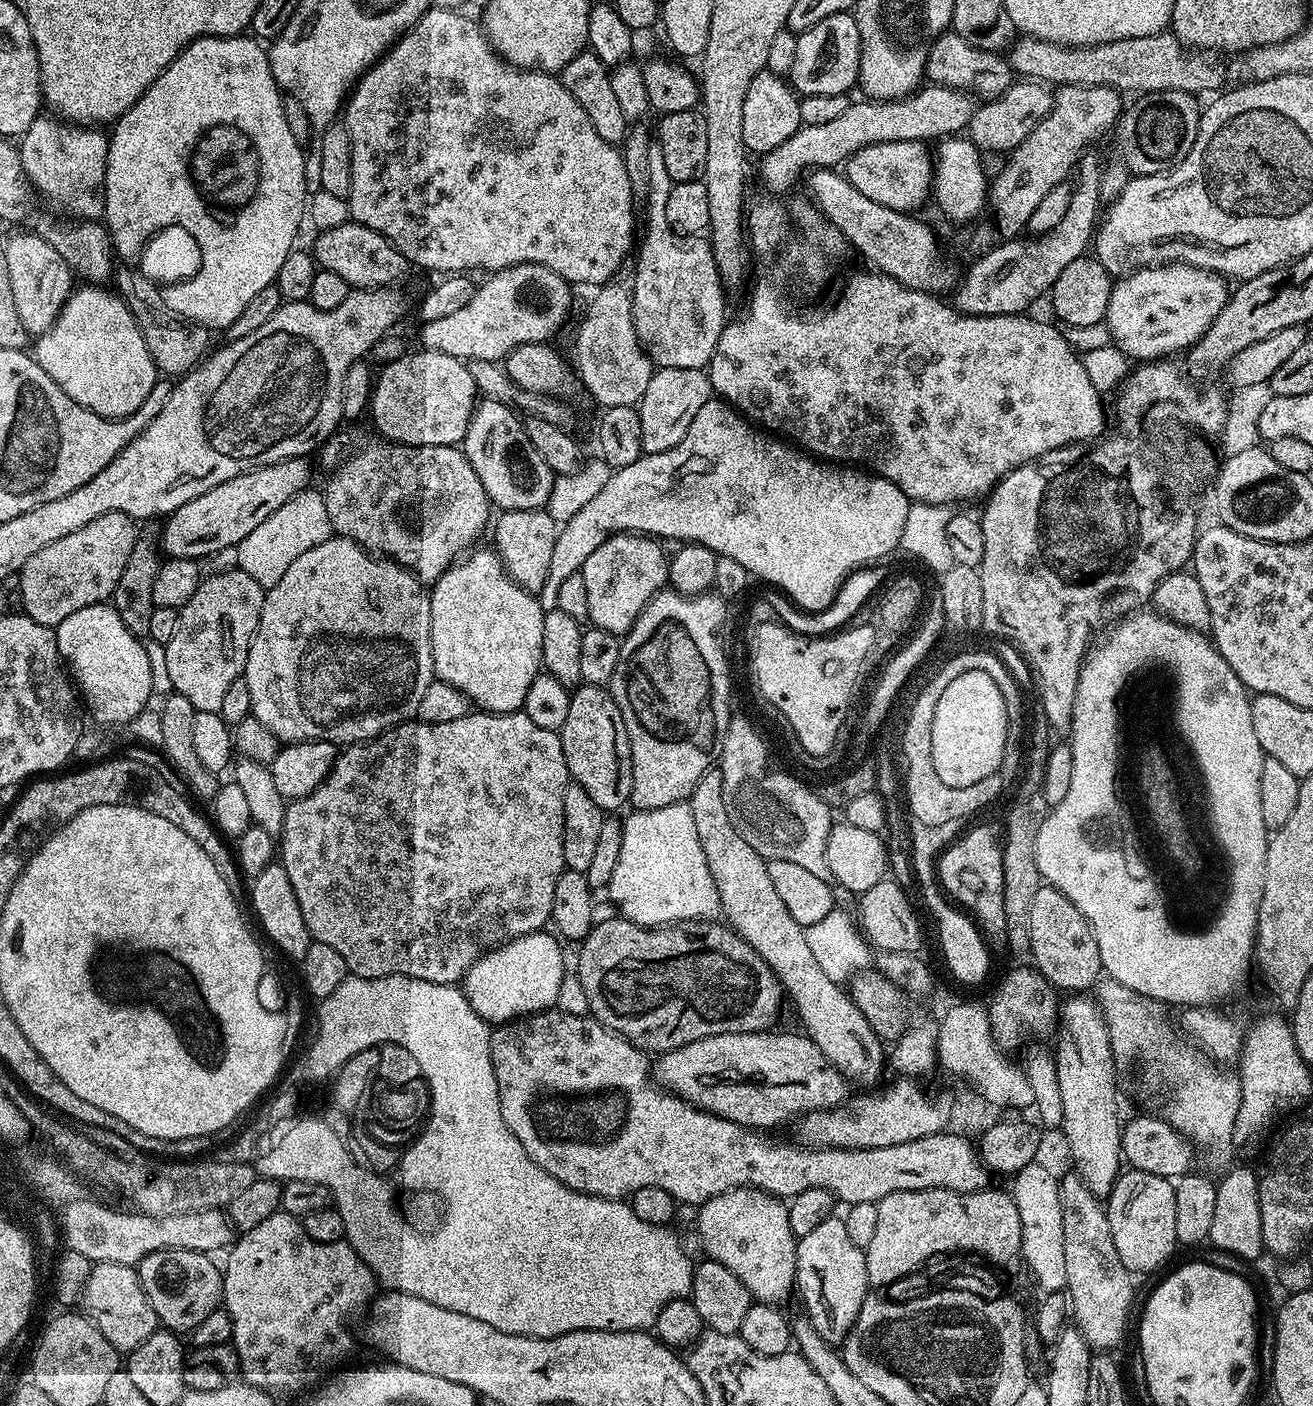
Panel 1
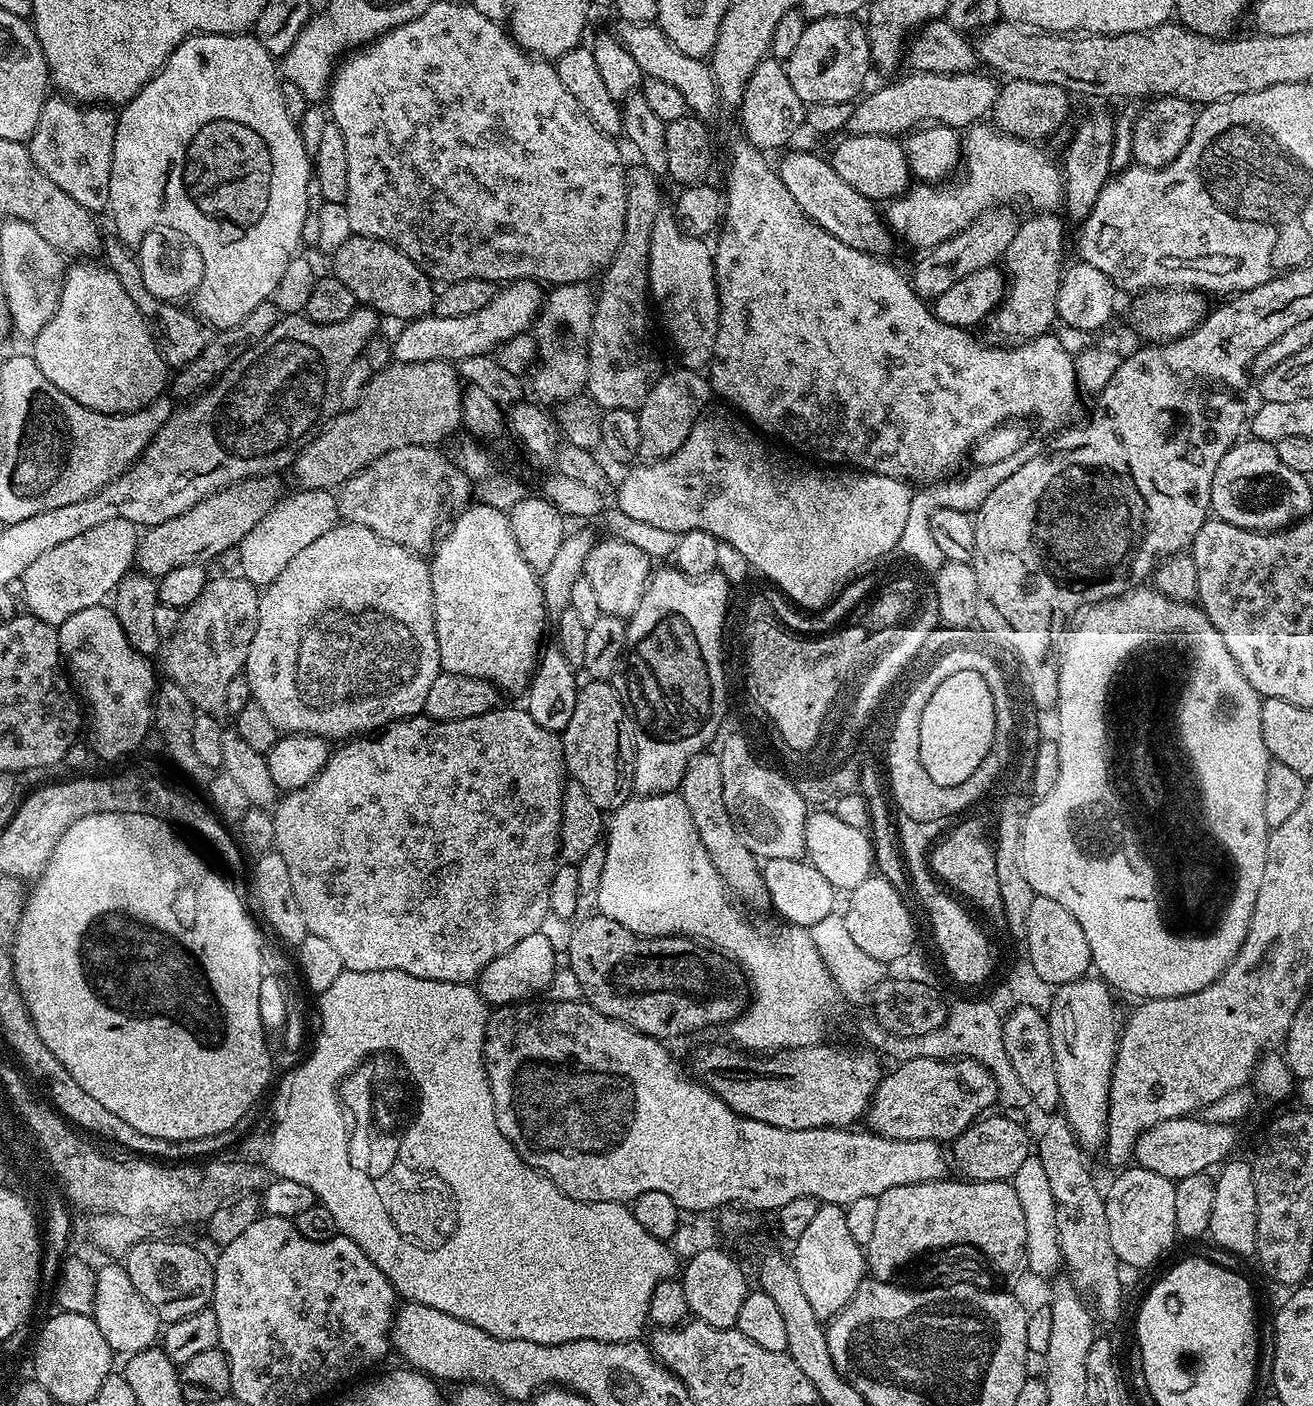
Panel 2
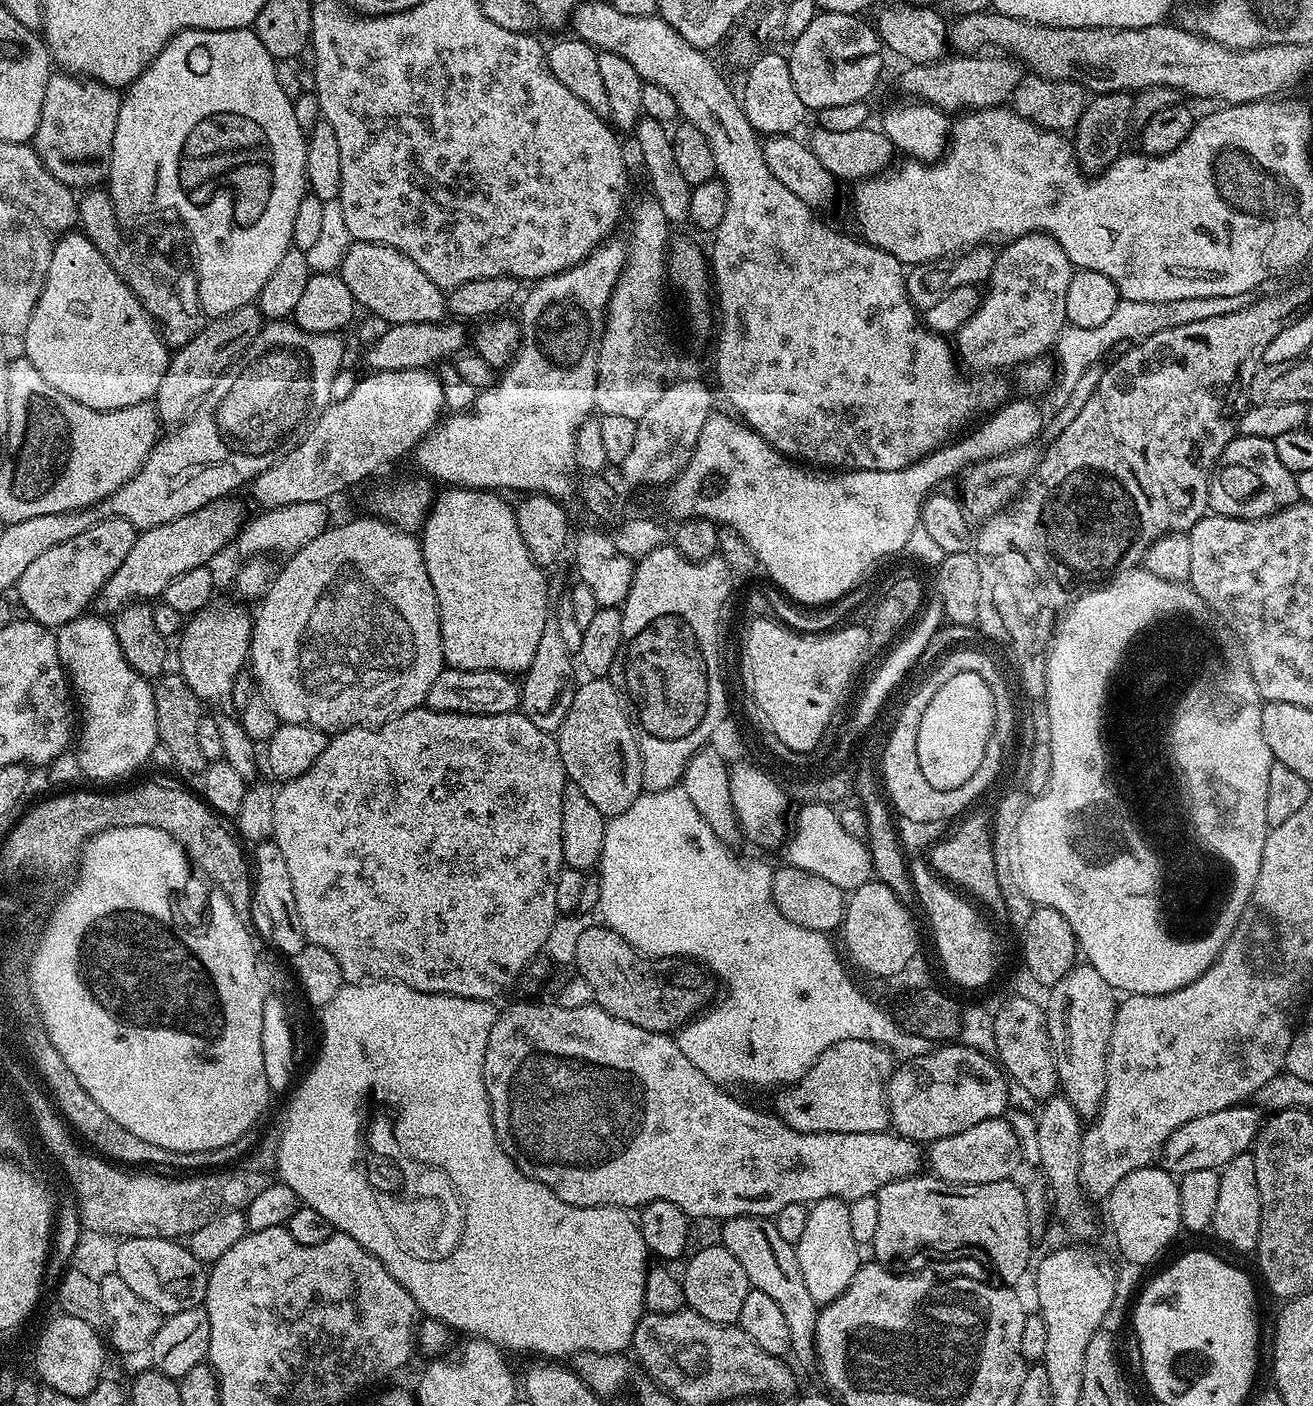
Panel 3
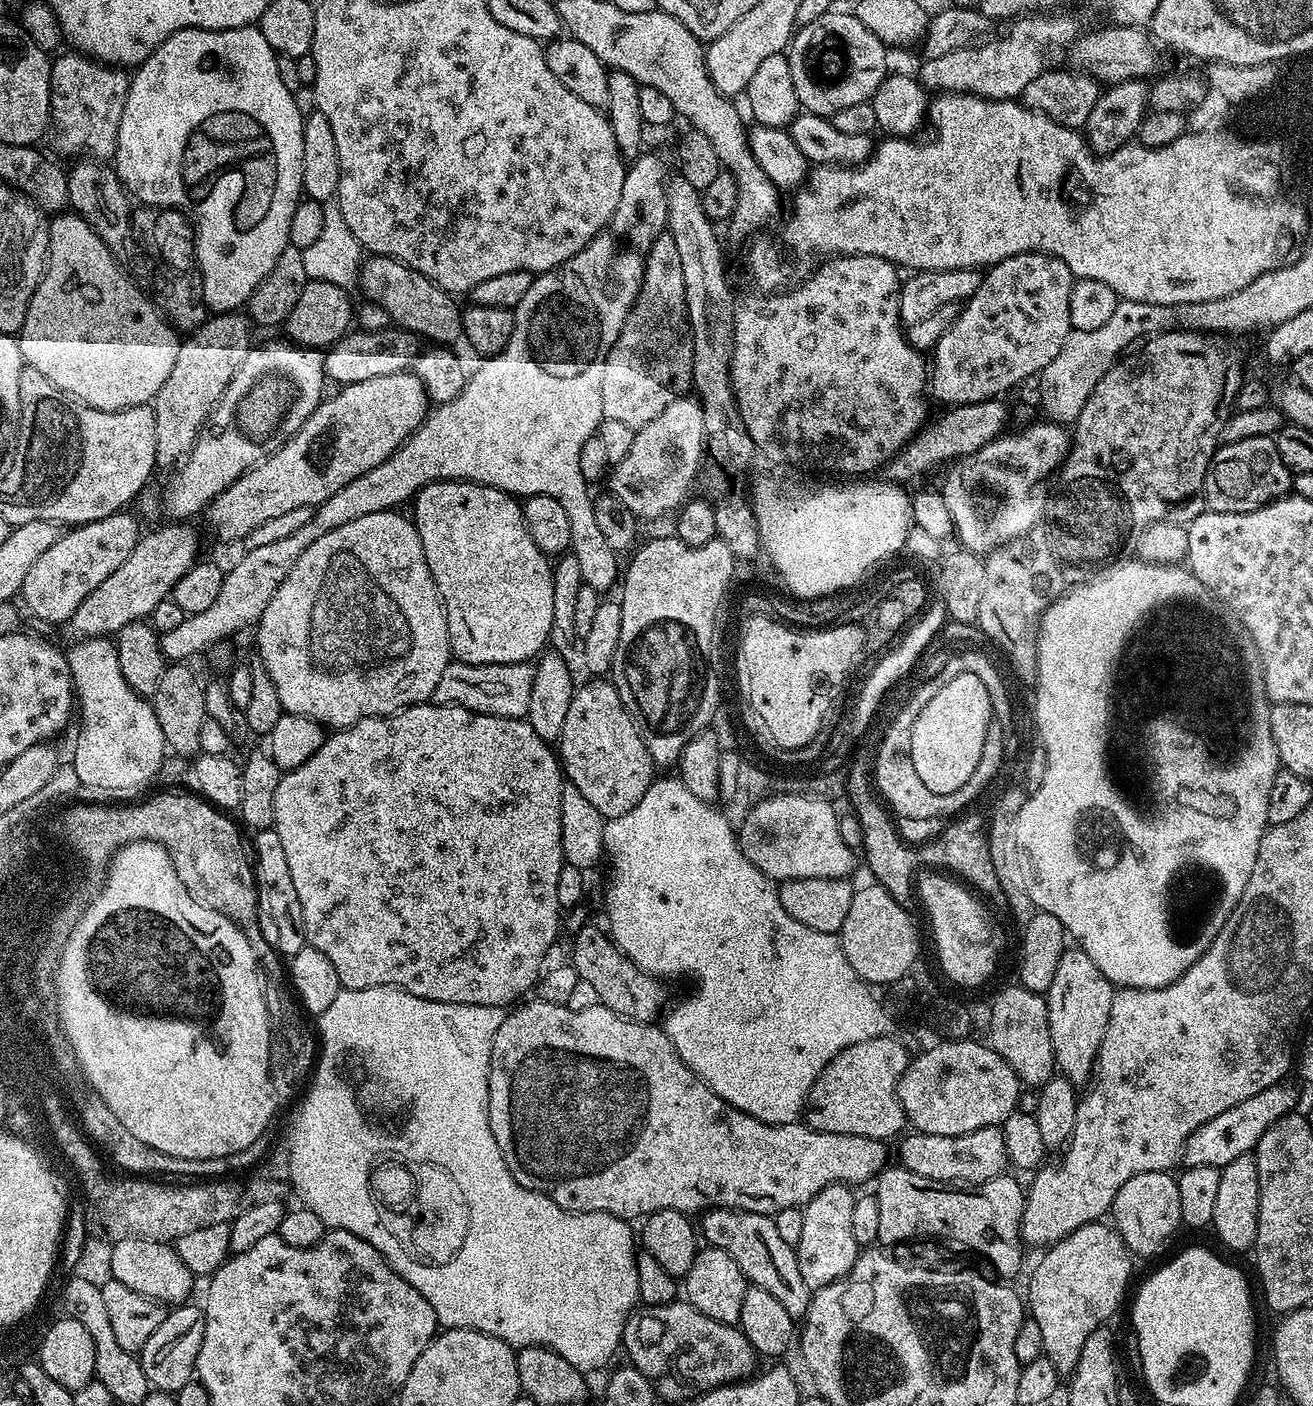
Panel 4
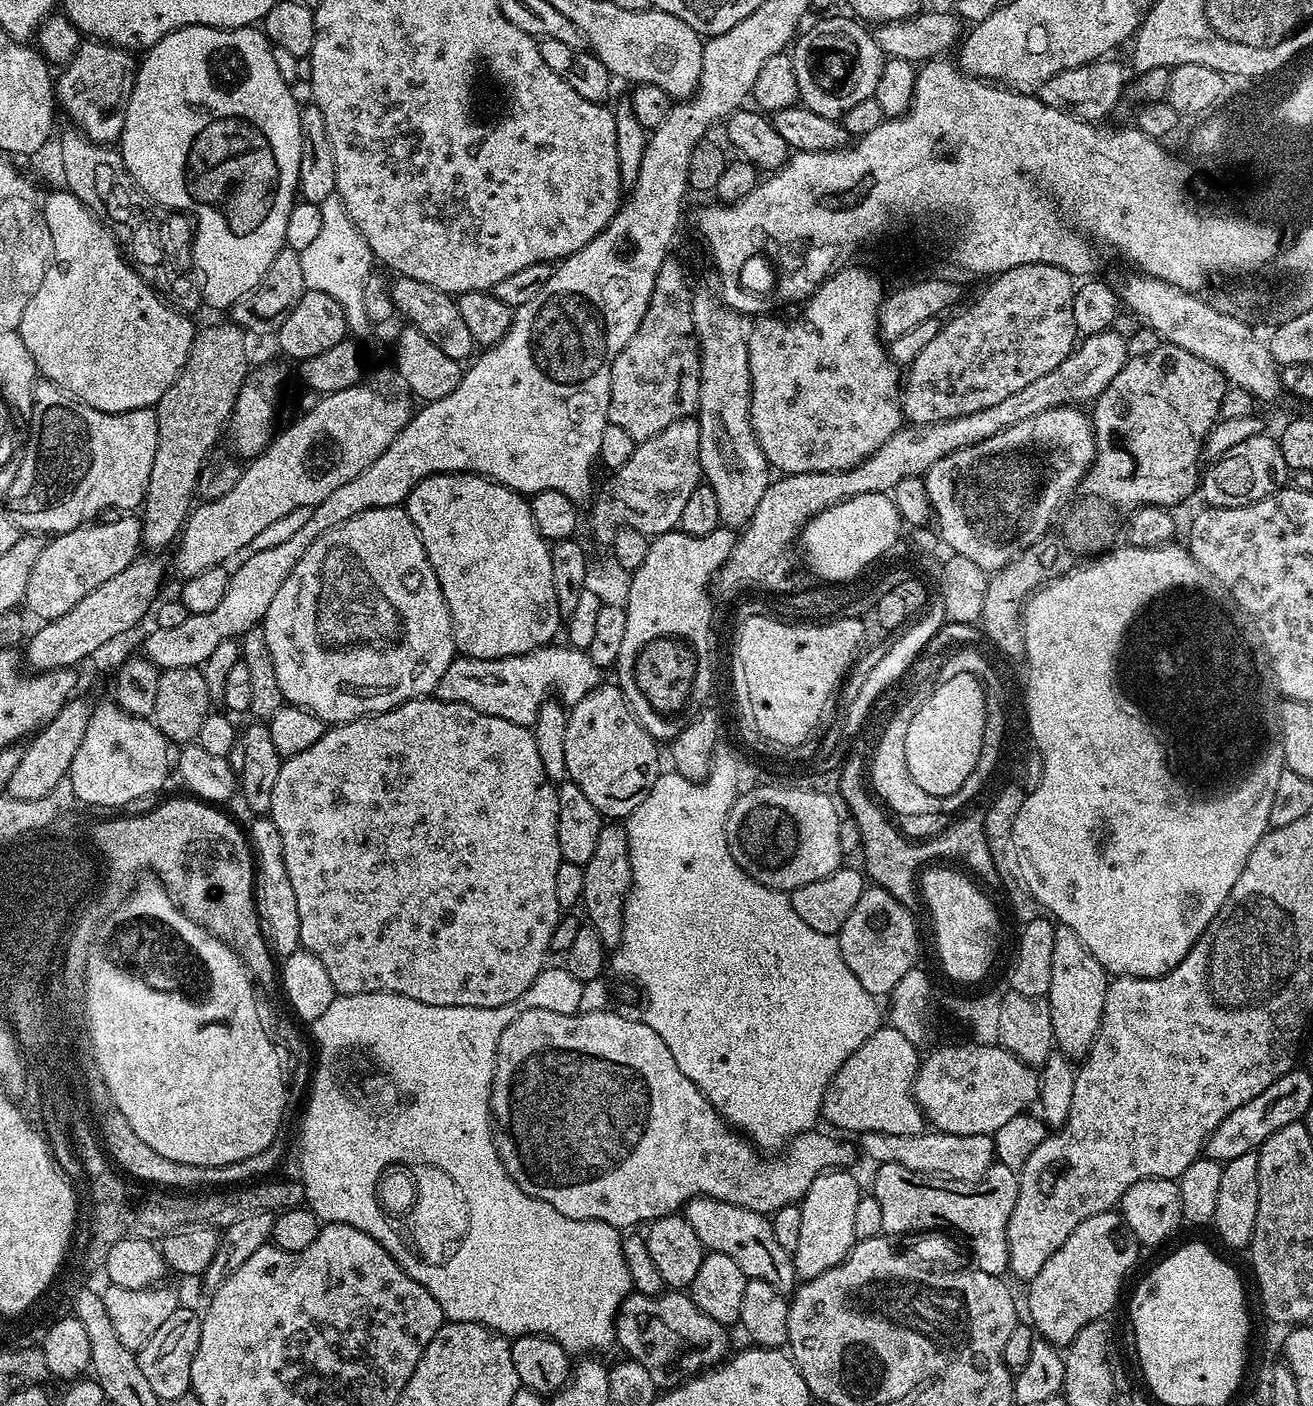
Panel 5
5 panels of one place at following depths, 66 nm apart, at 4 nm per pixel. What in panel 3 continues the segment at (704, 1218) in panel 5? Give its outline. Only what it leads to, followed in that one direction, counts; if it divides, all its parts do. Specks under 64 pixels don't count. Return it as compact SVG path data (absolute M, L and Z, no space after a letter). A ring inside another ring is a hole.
M735 1216L733 1220L723 1221L719 1228L719 1243L730 1250L734 1258L738 1258L742 1270L746 1270L749 1285L762 1290L762 1294L769 1296L781 1308L786 1327L790 1329L791 1355L796 1356L800 1364L815 1365L818 1360L815 1346L816 1323L820 1317L820 1308L806 1287L806 1278L802 1278L794 1245L786 1242L782 1234L778 1234L775 1223L768 1218Z

